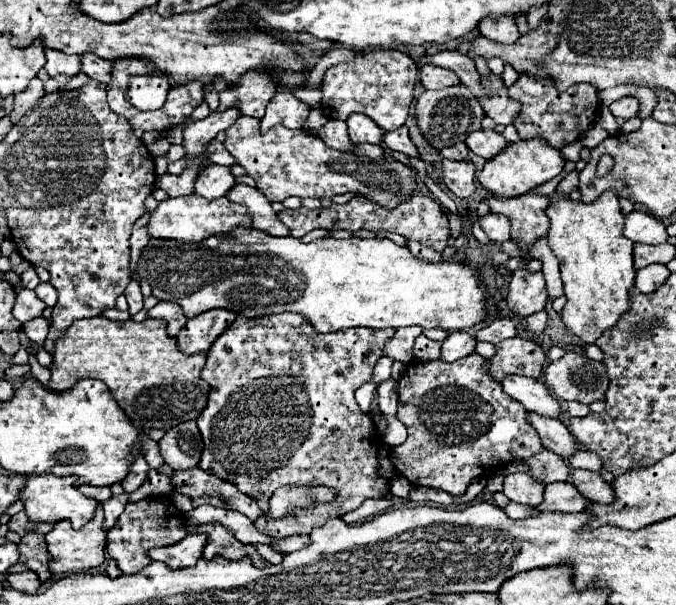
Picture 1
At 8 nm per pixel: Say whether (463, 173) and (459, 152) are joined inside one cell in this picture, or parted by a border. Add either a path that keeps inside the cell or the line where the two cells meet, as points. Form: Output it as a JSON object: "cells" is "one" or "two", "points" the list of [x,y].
{"cells":"two","points":[[442,158],[450,159],[451,161],[464,162],[469,160]]}

